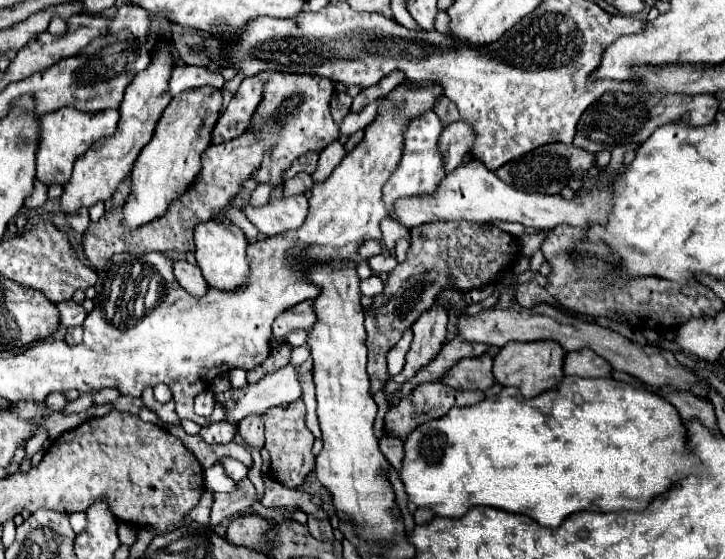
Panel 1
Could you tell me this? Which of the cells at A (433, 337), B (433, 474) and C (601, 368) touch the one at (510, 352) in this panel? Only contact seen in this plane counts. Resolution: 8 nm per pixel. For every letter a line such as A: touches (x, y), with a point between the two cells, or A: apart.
A: apart
B: touches (535, 396)
C: touches (563, 364)

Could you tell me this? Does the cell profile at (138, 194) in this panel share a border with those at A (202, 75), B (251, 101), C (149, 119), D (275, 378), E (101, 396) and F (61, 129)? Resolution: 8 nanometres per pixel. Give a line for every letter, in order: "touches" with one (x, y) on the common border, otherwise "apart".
A: touches (197, 88)
B: touches (213, 128)
C: touches (152, 135)
D: apart
E: apart
F: apart

